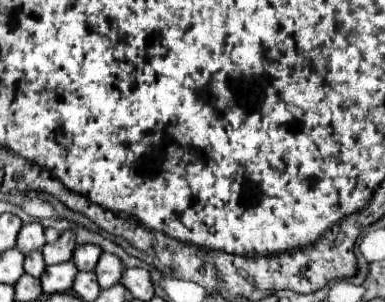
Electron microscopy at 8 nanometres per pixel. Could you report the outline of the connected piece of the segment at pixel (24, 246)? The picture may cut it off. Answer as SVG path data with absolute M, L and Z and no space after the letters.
M33 222L33 224L25 224L17 236L17 248L23 252L23 254L29 254L33 250L41 250L45 246L45 230L39 222Z

